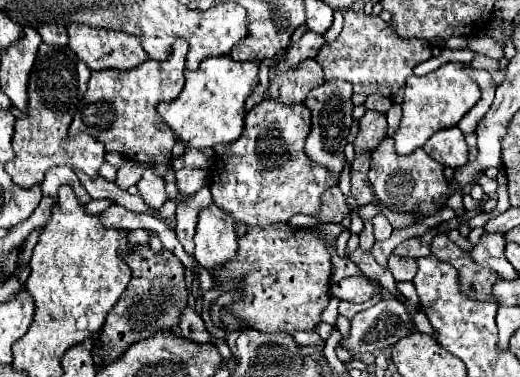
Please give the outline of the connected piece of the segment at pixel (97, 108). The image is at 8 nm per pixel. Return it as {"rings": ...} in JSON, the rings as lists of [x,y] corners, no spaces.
{"rings":[[[177,40],[169,60],[147,60],[147,64],[141,64],[131,72],[93,72],[83,102],[69,126],[69,134],[75,136],[77,132],[85,132],[103,142],[107,152],[119,152],[123,158],[139,164],[169,164],[175,136],[171,128],[159,120],[155,108],[159,102],[181,94],[185,86],[183,70],[187,50],[187,42]]]}

